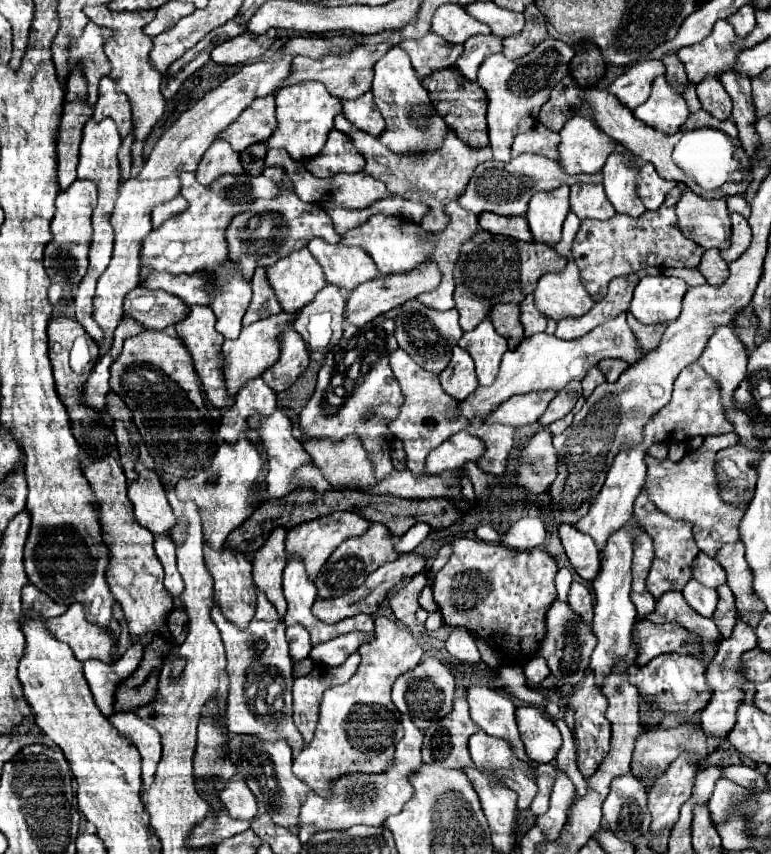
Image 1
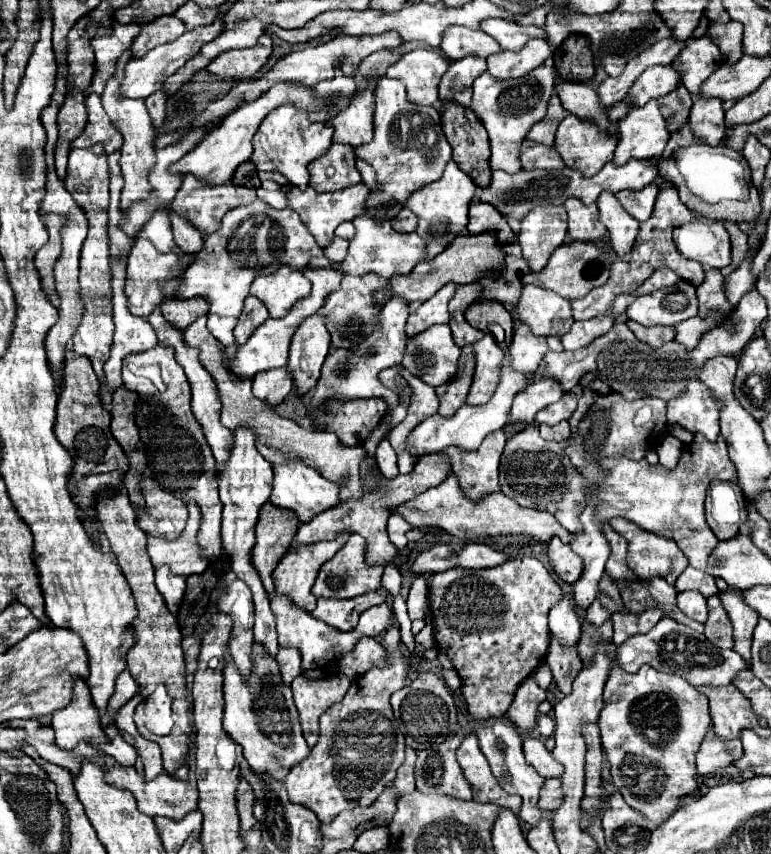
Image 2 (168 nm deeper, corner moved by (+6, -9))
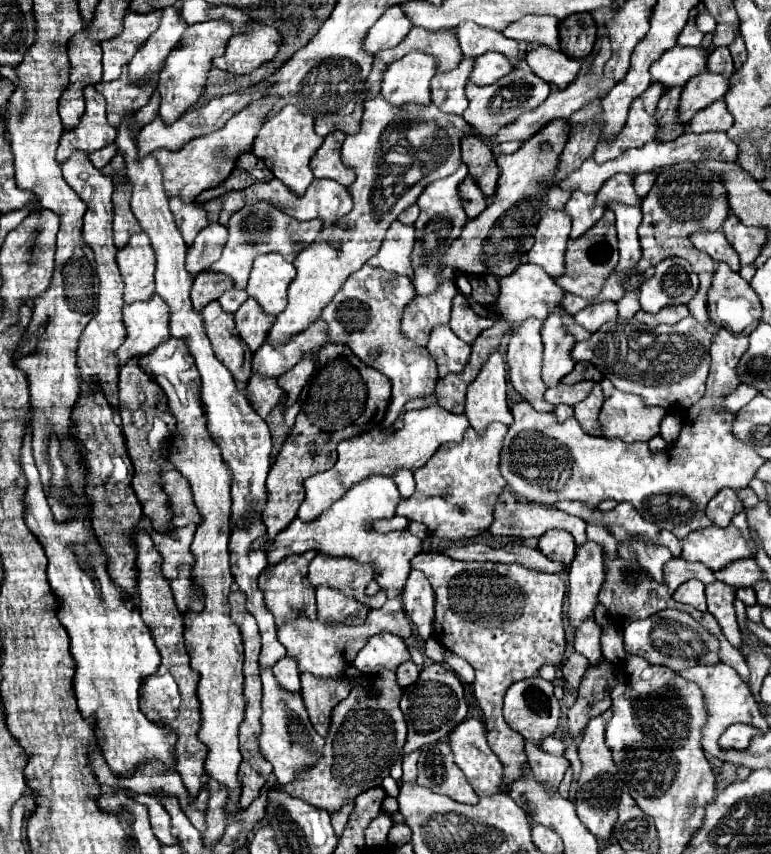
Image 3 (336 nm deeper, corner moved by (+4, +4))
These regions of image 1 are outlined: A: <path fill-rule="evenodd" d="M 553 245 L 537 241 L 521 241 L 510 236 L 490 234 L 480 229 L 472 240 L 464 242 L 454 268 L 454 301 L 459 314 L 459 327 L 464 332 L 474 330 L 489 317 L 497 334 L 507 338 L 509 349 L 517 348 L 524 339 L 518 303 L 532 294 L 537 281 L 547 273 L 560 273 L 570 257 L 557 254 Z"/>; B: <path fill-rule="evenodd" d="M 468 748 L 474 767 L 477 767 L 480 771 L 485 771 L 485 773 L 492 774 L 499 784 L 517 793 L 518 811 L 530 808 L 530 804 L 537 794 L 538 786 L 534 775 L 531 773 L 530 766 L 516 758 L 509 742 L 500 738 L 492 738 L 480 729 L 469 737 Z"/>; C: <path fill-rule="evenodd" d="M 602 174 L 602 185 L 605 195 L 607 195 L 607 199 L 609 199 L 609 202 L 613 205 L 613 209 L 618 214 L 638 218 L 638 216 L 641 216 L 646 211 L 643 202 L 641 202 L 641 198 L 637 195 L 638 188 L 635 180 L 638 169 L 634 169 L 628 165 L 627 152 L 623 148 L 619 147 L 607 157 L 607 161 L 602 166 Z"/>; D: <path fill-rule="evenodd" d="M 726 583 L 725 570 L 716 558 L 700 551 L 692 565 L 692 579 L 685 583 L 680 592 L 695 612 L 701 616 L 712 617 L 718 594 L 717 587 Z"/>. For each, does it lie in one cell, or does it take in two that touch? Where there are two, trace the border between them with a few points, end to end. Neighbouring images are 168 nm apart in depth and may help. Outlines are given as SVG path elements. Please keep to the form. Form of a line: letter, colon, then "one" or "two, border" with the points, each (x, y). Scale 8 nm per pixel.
A: two, border (517, 303), (499, 302), (488, 312), (489, 316)
B: one
C: one
D: two, border (692, 579), (696, 579), (703, 585), (716, 588)

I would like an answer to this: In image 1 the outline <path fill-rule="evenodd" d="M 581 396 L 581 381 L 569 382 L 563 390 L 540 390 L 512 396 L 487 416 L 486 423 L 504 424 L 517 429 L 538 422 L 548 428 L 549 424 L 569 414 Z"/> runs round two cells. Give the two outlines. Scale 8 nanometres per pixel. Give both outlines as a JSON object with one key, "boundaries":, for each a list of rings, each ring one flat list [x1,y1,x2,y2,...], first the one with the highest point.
{"boundaries":[[[581,381,569,382,568,386,565,386,563,390,558,390,555,398,552,398,551,403,545,409,538,423,542,427,549,427,549,424,560,420,565,415,571,412,573,406,575,406,578,397,582,396]],[[550,389,512,396,487,416,486,423,504,424,517,429,538,422,555,395,557,391]]]}

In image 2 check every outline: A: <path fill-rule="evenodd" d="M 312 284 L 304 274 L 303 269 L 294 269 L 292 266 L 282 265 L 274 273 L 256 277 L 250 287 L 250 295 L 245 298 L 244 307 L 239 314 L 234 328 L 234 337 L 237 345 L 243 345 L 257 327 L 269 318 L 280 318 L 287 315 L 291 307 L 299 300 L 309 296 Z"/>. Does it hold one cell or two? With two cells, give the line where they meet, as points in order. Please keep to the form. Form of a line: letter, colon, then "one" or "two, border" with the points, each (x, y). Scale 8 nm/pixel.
A: two, border (250, 295), (253, 294), (262, 303), (270, 317)

